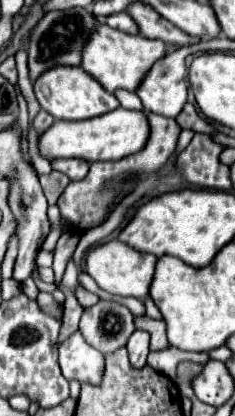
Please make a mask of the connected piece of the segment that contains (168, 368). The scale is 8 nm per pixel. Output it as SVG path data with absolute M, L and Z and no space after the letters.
M168 347L162 351L150 352L147 364L156 369L158 373L164 373L170 379L176 379L176 365L180 361L196 361L196 363L206 363L210 357L206 353L184 353L176 351L176 347Z

